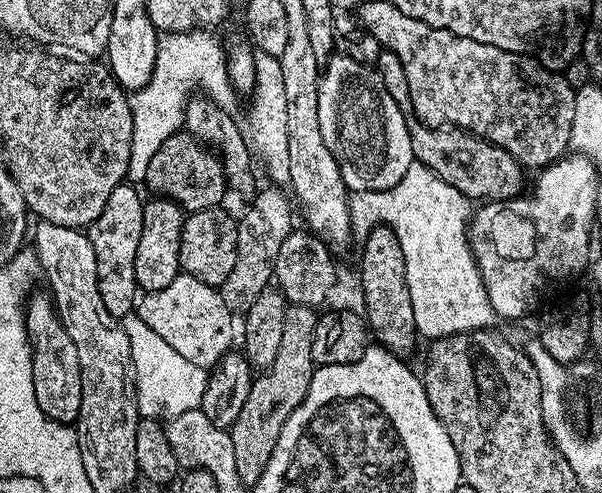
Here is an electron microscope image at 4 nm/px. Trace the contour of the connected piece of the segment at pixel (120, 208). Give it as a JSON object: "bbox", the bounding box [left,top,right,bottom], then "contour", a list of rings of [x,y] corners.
{"bbox":[87,181,145,320],"contour":[[[126,181],[111,189],[111,197],[107,197],[107,205],[103,205],[103,213],[94,223],[89,224],[87,234],[91,241],[91,249],[95,249],[95,269],[99,281],[99,297],[103,297],[103,305],[111,317],[124,320],[125,316],[134,314],[139,302],[139,288],[135,281],[135,252],[139,249],[139,233],[143,233],[143,209],[145,203],[141,195],[133,187],[132,182]]]}

